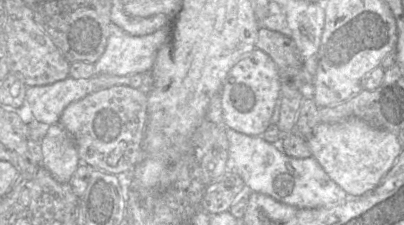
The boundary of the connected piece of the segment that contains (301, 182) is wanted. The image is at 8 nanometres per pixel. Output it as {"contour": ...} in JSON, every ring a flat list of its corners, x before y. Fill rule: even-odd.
{"contour":[[220,93,211,98,205,118,226,133,226,172,239,175,253,192,268,195,280,203,300,209,331,208,348,199,348,194,329,178,314,157,289,157,262,136,246,135,229,128,223,120]]}

